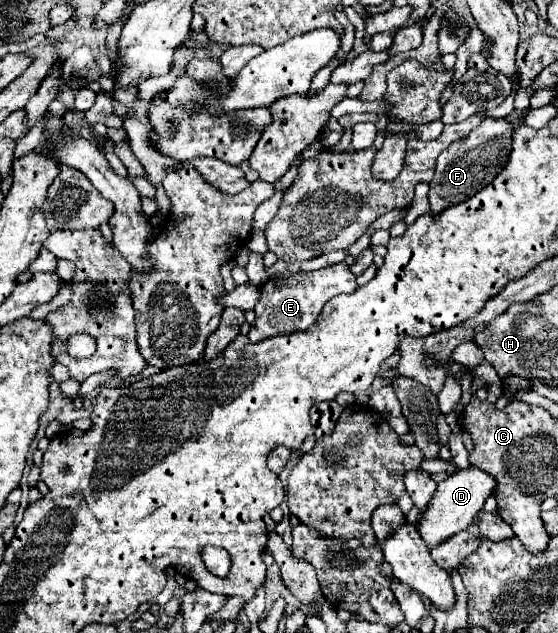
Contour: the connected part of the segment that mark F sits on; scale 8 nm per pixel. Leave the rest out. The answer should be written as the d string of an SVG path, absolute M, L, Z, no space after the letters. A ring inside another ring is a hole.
M487 118L467 138L453 142L447 150L443 150L439 154L435 176L429 182L431 184L431 192L429 192L429 202L431 202L429 214L431 216L437 216L445 208L469 200L503 170L503 166L507 164L513 130L515 130L515 126L511 126L511 122Z

